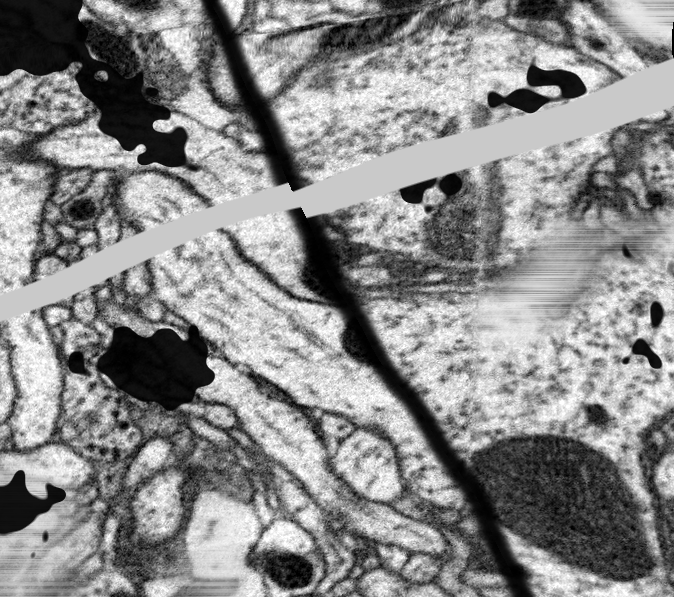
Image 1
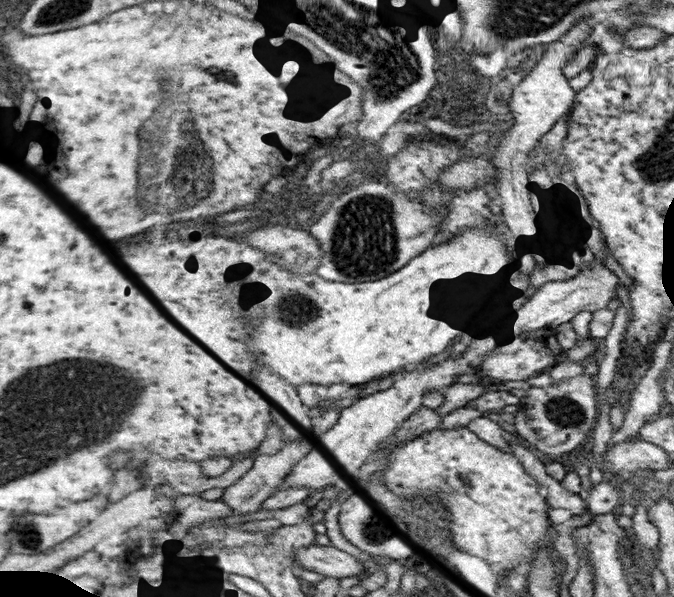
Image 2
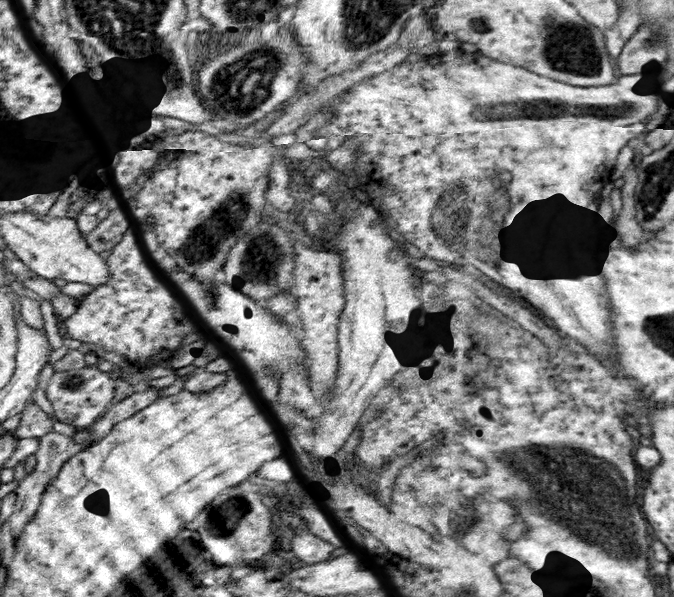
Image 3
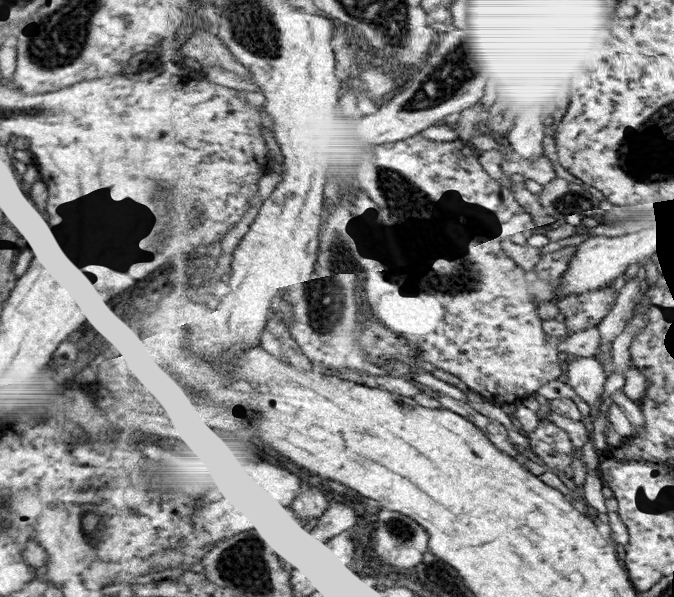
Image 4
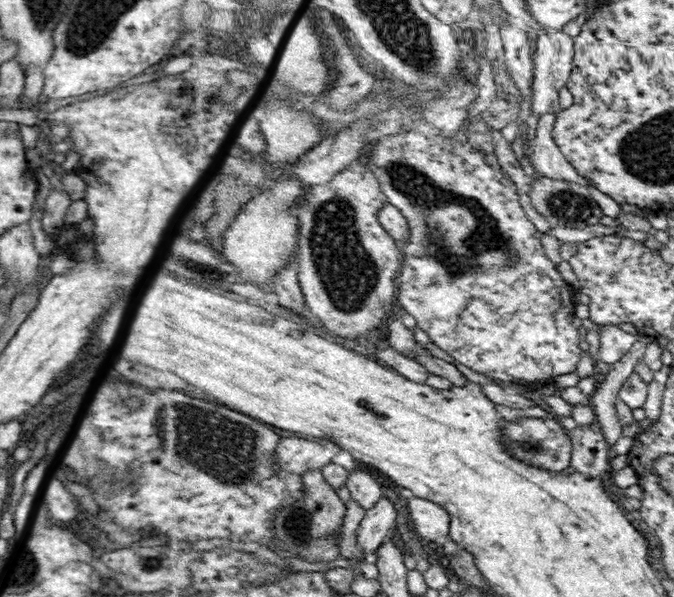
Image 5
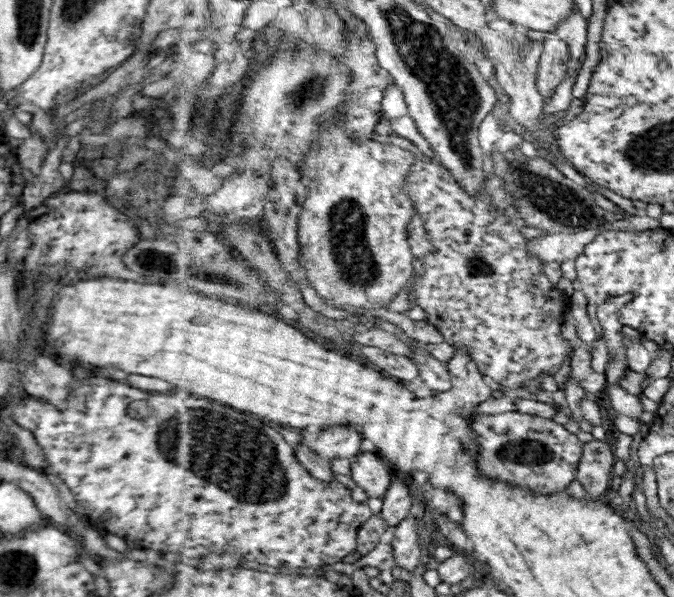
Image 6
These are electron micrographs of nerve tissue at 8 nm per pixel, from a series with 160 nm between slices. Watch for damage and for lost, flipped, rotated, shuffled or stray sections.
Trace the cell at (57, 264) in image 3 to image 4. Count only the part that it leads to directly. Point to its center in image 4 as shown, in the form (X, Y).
(597, 263)

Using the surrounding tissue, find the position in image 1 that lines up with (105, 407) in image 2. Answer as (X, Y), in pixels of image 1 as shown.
(526, 487)

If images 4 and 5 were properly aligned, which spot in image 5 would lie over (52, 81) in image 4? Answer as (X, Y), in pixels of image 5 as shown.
(81, 76)

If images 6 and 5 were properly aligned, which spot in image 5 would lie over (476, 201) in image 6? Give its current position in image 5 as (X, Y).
(469, 197)

